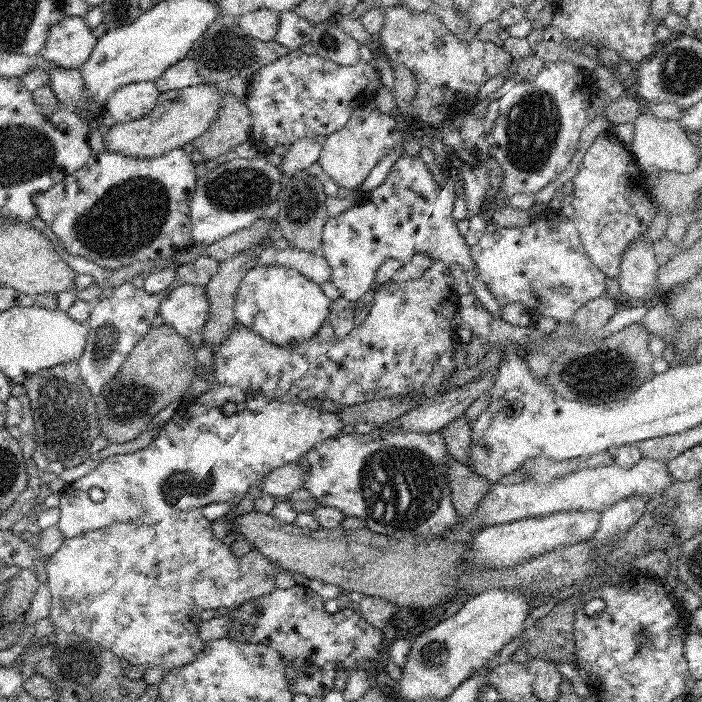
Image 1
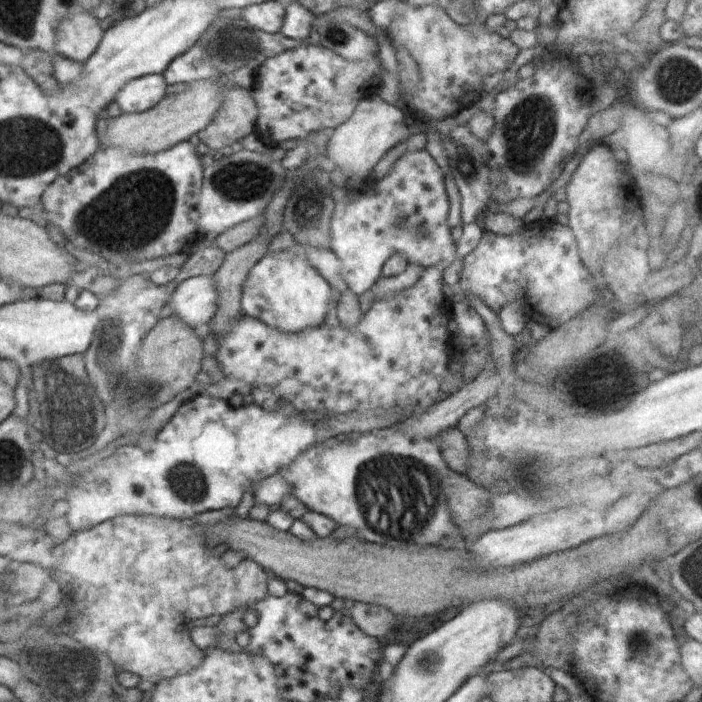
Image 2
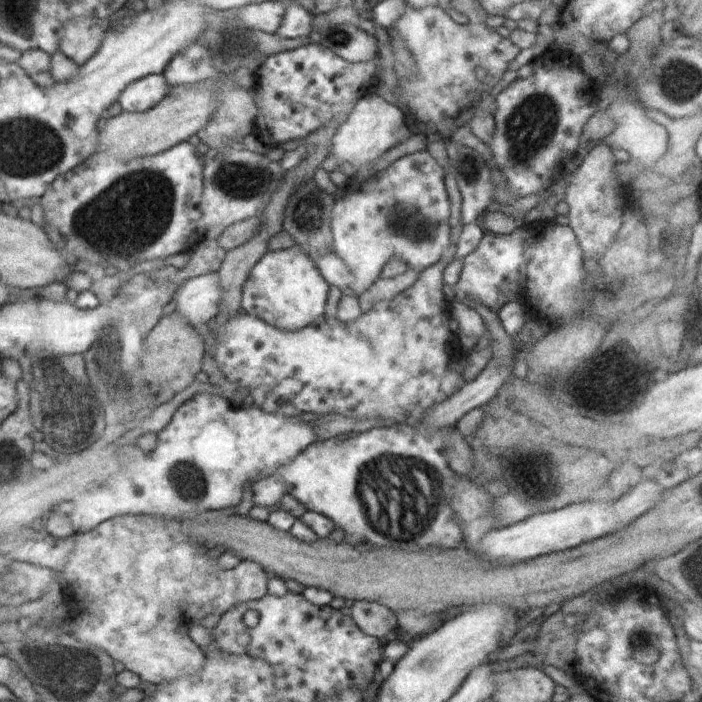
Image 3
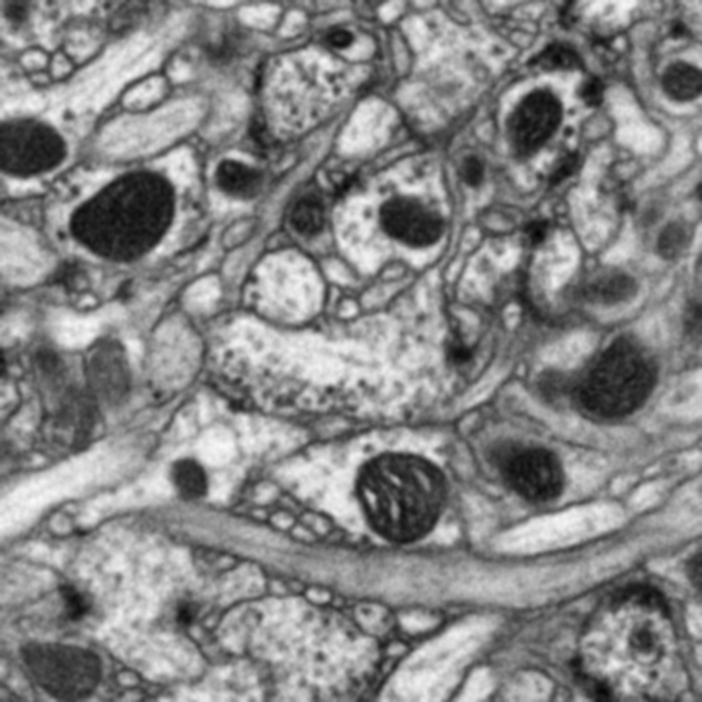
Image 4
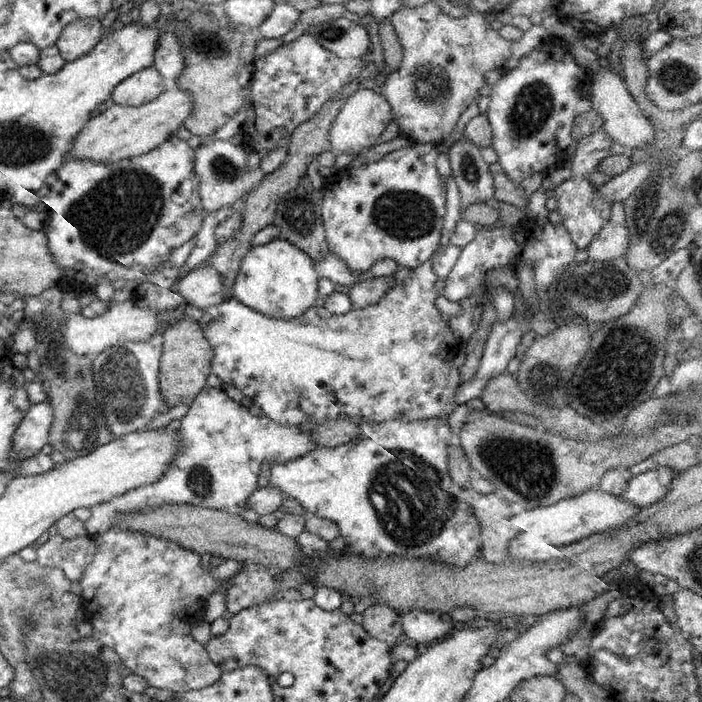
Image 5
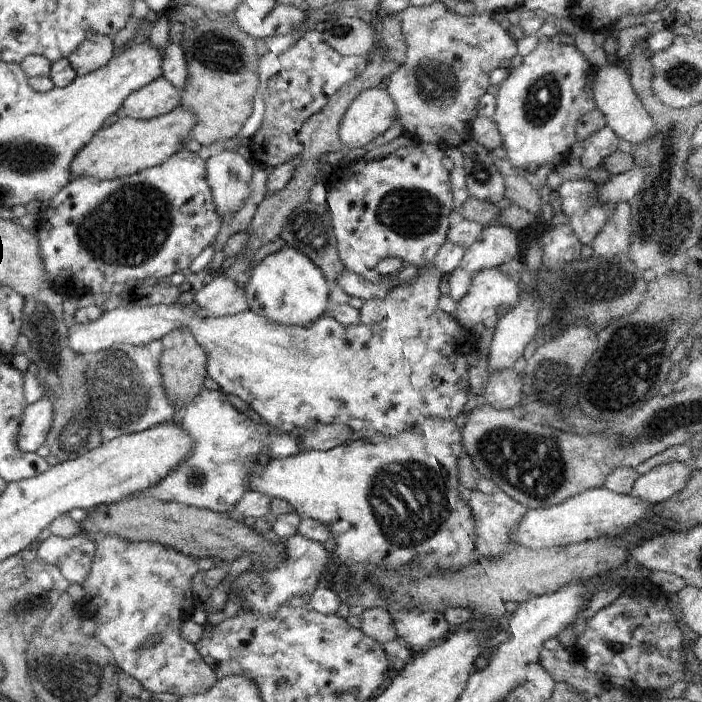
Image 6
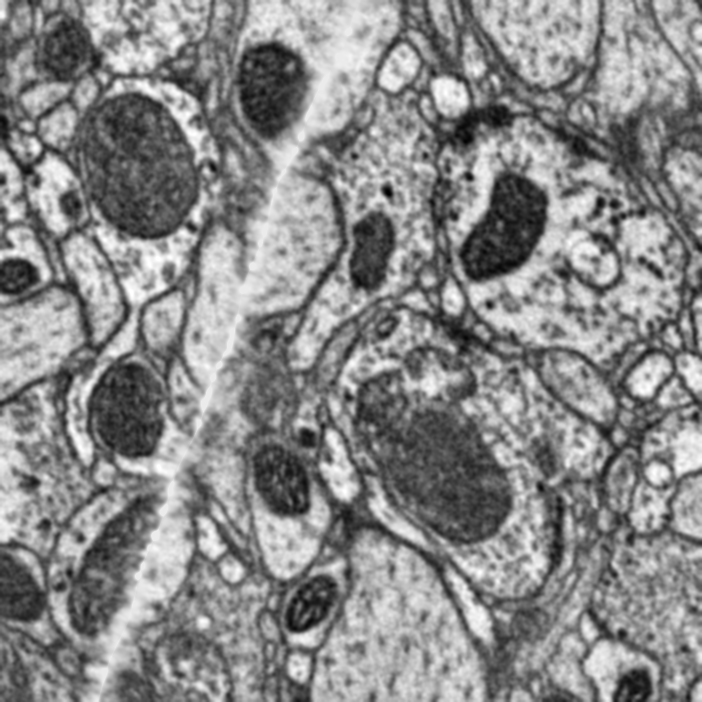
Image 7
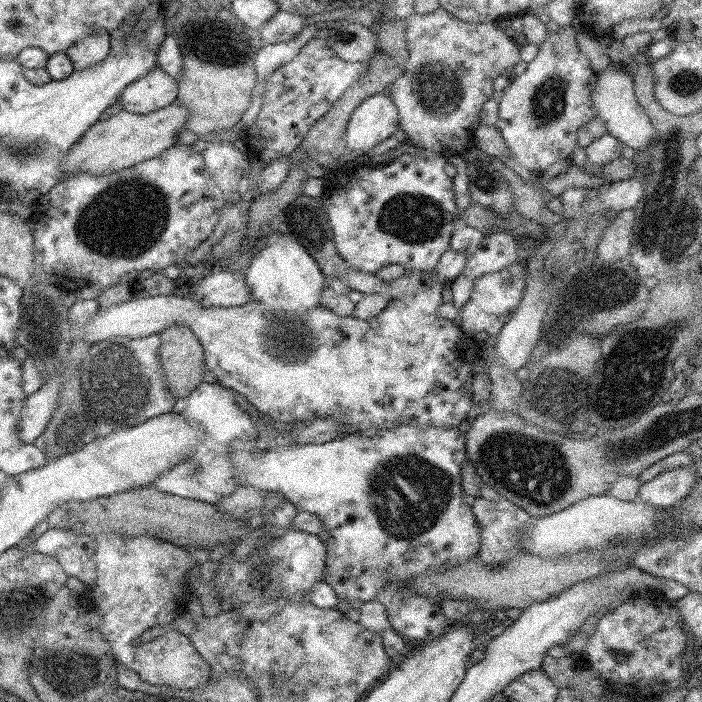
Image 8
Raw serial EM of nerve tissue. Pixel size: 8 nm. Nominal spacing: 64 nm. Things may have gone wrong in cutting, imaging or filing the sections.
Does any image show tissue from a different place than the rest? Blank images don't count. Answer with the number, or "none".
7

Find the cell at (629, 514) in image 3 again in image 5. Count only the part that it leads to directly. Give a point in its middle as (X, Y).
(645, 490)

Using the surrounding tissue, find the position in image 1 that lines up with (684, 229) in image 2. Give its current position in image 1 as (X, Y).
(690, 221)

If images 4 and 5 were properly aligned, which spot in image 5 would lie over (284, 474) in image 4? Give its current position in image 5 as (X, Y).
(292, 479)

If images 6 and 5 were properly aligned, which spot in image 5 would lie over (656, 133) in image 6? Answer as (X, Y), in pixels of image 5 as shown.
(651, 135)

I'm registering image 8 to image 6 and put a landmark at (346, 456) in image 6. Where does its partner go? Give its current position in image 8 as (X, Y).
(343, 449)

